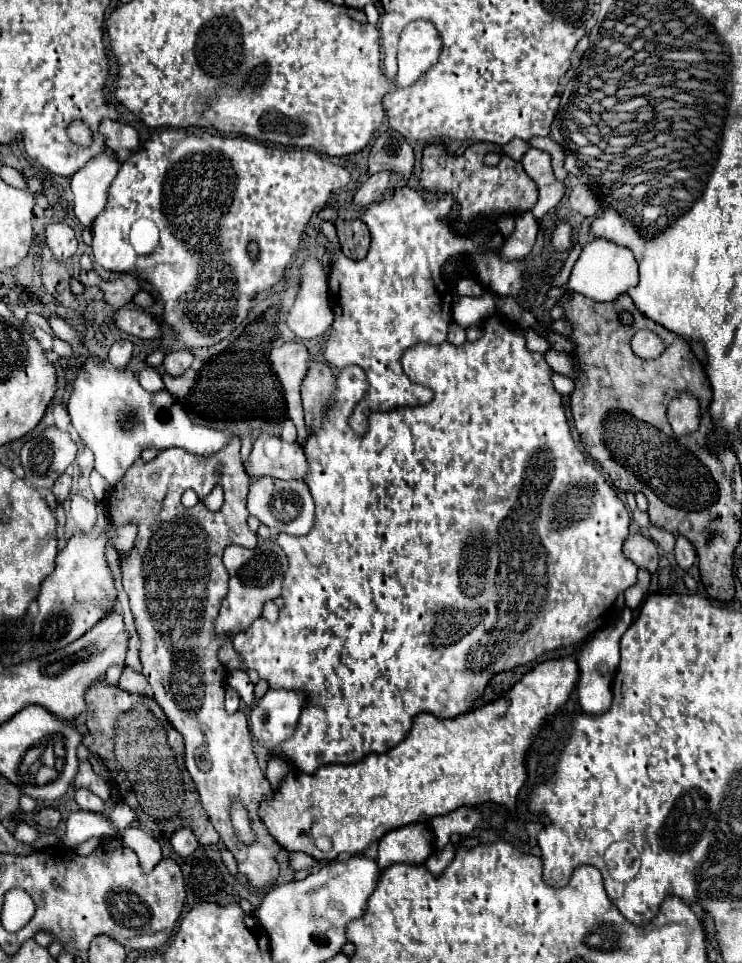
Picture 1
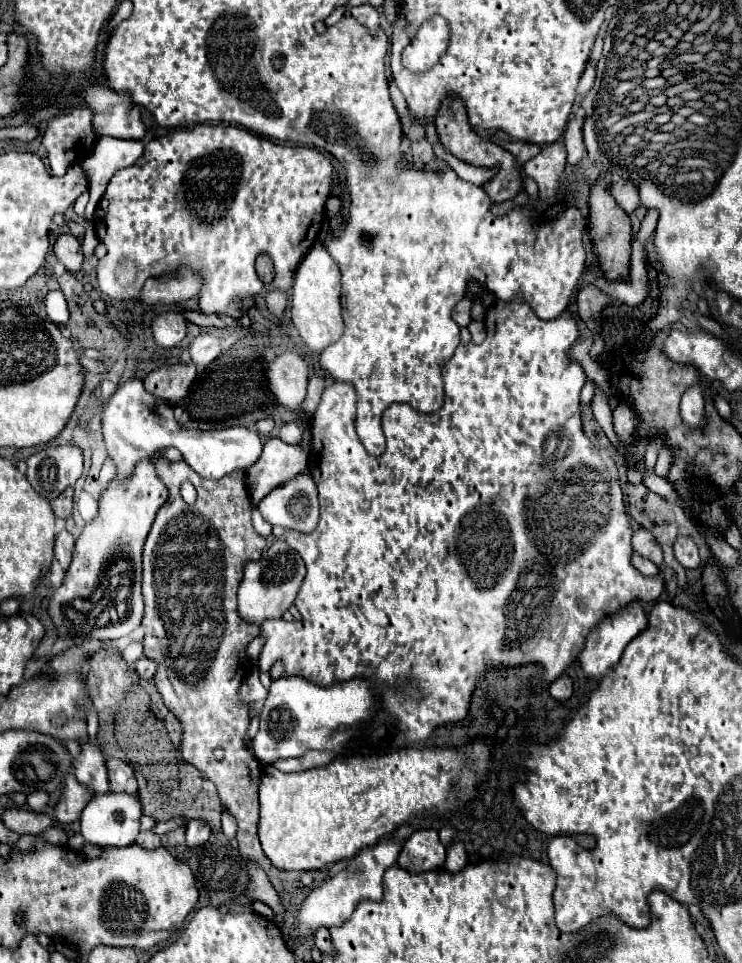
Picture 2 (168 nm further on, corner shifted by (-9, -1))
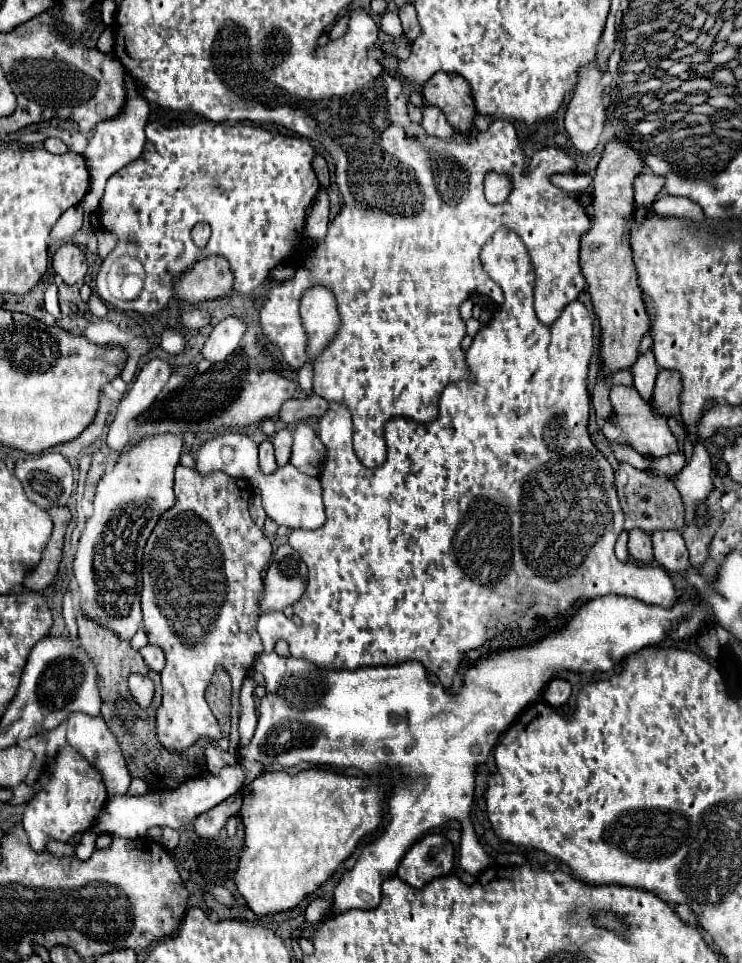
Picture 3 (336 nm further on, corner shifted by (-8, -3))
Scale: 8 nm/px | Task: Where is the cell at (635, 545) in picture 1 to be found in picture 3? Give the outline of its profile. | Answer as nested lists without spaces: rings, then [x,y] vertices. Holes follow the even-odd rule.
[[[632,529],[630,539],[628,539],[628,553],[634,561],[640,563],[652,563],[652,541],[650,535],[644,533],[642,529]]]

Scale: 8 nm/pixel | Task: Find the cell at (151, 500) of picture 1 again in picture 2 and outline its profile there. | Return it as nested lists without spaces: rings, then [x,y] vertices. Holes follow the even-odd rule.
[[[155,455],[151,457],[153,465],[155,465],[155,471],[159,475],[159,479],[167,485],[169,489],[169,499],[161,505],[161,509],[157,511],[157,517],[155,517],[155,523],[151,527],[151,533],[147,535],[147,541],[145,541],[145,547],[143,547],[143,599],[145,599],[145,615],[143,615],[143,629],[145,629],[145,657],[147,659],[155,659],[157,663],[157,671],[155,671],[155,687],[159,689],[161,697],[163,697],[163,703],[165,707],[181,721],[183,725],[183,743],[181,743],[181,753],[183,753],[183,759],[187,763],[191,763],[193,767],[197,767],[209,781],[215,783],[217,787],[217,793],[219,793],[219,799],[223,803],[223,807],[237,819],[239,823],[239,829],[237,829],[237,841],[239,841],[239,853],[243,857],[245,863],[259,863],[265,859],[265,853],[261,849],[261,843],[259,843],[259,837],[257,837],[257,823],[259,823],[259,785],[261,785],[261,763],[257,761],[257,757],[253,755],[253,751],[249,751],[247,743],[245,743],[245,737],[247,737],[247,729],[249,729],[249,707],[245,703],[239,701],[237,697],[237,689],[241,685],[241,681],[245,679],[247,671],[251,671],[251,665],[245,657],[245,647],[259,635],[259,627],[257,625],[251,625],[251,623],[245,623],[239,619],[237,615],[237,587],[239,587],[239,581],[243,577],[243,563],[247,559],[259,559],[261,553],[263,553],[263,547],[265,547],[265,539],[261,535],[255,533],[253,525],[251,525],[251,509],[253,509],[253,503],[249,499],[249,491],[247,491],[247,485],[245,485],[245,471],[233,471],[217,481],[207,481],[207,479],[201,479],[183,459],[181,461],[167,461],[163,455]],[[183,481],[191,481],[197,489],[197,501],[195,505],[187,505],[181,495],[179,495],[179,487]],[[215,747],[221,747],[225,751],[225,757],[223,757],[223,763],[219,763],[215,757],[213,757],[213,749]]]

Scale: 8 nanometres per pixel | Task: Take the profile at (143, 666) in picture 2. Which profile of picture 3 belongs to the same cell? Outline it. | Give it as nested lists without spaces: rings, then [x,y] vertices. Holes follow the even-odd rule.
[[[146,645],[140,649],[140,653],[150,669],[164,669],[164,653],[158,645]]]

